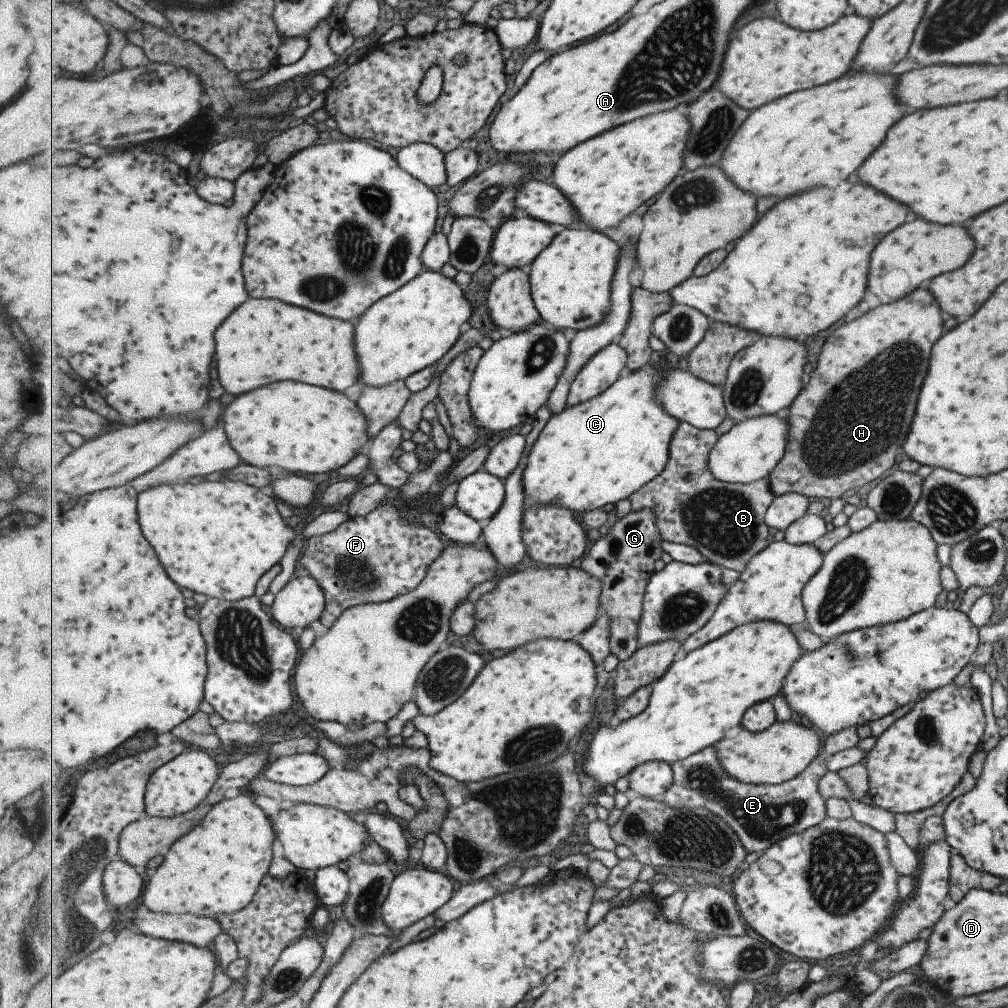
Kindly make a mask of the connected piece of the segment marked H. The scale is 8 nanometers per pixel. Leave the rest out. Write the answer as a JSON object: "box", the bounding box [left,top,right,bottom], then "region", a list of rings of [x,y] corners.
{"box":[769,285,941,498],"region":[[[926,285],[889,304],[881,304],[837,326],[821,346],[817,364],[786,416],[791,424],[788,450],[769,476],[776,496],[799,493],[812,498],[839,498],[851,488],[881,478],[895,462],[895,454],[913,418],[915,398],[925,376],[931,344],[941,336],[941,310]]]}

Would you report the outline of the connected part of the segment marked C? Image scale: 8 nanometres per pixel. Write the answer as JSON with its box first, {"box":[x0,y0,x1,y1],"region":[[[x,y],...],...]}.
{"box":[523,366,681,512],"region":[[[645,366],[641,370],[626,371],[611,388],[588,402],[567,407],[561,414],[552,416],[533,448],[529,450],[527,468],[523,472],[527,505],[529,503],[557,504],[571,512],[589,512],[607,504],[617,504],[647,482],[656,479],[667,466],[673,436],[681,422],[671,416],[655,398],[655,388],[661,382],[659,366]]]}

